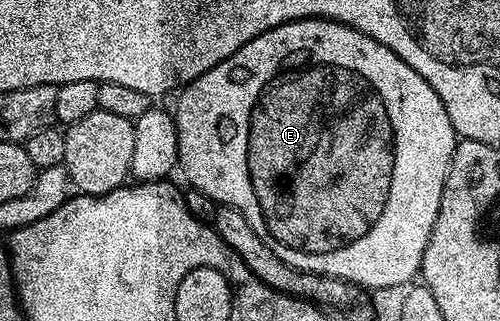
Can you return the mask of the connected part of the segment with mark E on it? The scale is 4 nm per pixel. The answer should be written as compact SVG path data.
M300 18L255 36L255 40L243 44L239 52L227 56L227 60L215 64L215 68L200 74L177 96L175 117L180 173L185 173L192 189L211 196L211 200L218 206L230 206L243 212L255 236L259 236L259 240L263 240L263 244L267 244L267 248L271 248L279 260L306 270L309 274L342 278L344 282L353 282L372 292L389 292L394 289L392 286L404 287L418 277L427 240L439 216L443 188L459 135L451 124L451 116L447 116L443 100L439 100L439 92L435 92L435 88L431 88L431 84L427 84L427 80L423 80L423 76L419 76L411 64L391 52L391 48L379 44L379 40L371 40L371 36L359 32L354 26L345 26L342 22L332 22L329 18Z

